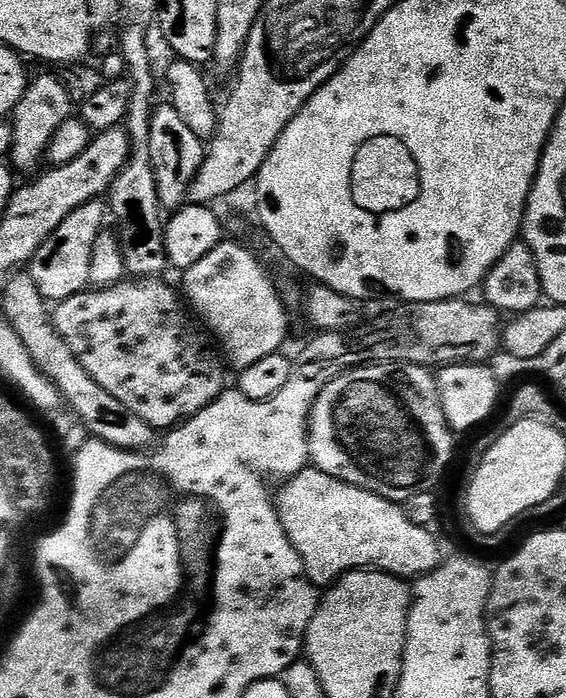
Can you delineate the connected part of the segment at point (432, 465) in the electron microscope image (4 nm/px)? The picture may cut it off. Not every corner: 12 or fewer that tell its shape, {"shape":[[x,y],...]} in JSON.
{"shape":[[373,362],[322,390],[318,470],[387,500],[452,460],[436,378]]}

